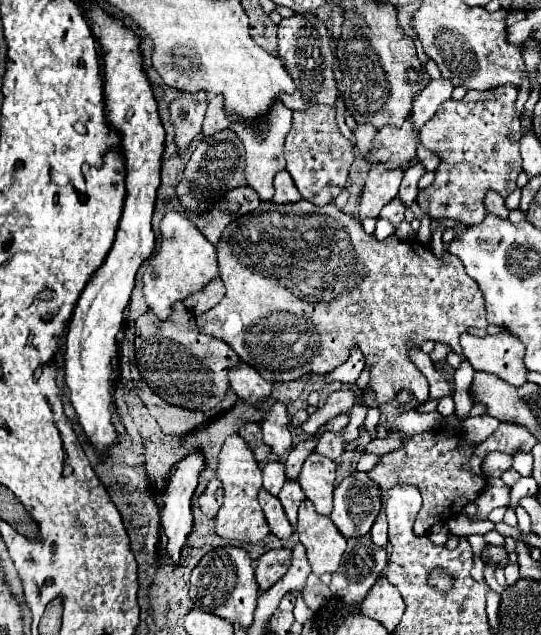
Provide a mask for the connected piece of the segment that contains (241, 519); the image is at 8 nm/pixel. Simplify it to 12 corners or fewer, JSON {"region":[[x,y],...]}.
{"region":[[239,436],[219,454],[225,490],[217,534],[259,542],[269,534],[257,502],[261,470]]}

